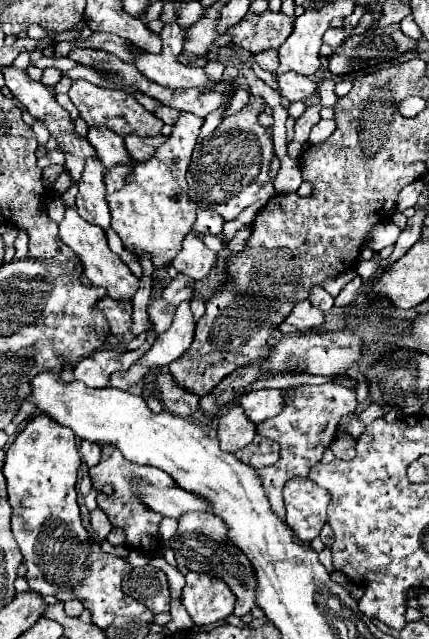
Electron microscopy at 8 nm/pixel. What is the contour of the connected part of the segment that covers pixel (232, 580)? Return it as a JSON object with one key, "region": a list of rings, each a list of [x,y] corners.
{"region":[[[190,512],[178,520],[178,534],[170,540],[170,546],[176,554],[176,562],[184,564],[188,570],[204,572],[216,578],[222,578],[230,590],[236,594],[234,616],[244,616],[256,606],[256,572],[252,572],[252,564],[232,540],[228,540],[228,526],[220,516],[208,512]]]}

